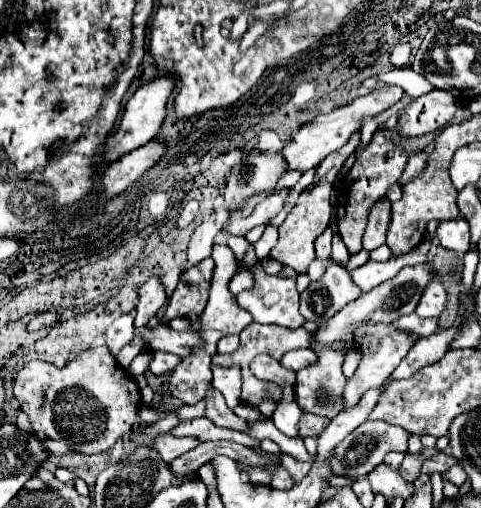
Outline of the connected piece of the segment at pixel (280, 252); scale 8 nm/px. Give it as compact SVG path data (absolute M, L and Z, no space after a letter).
M361 131L355 133L355 137L351 137L351 141L347 141L347 145L343 145L343 149L337 149L335 153L329 153L315 169L315 177L313 177L313 183L299 195L297 199L297 205L289 211L287 219L277 227L279 231L279 241L277 245L271 249L269 257L283 263L283 265L289 265L293 267L295 271L299 273L307 273L309 265L315 261L315 249L313 249L313 241L327 229L329 221L331 221L331 189L333 189L333 181L337 177L337 173L341 171L345 159L357 149L359 145L359 137L361 137Z

